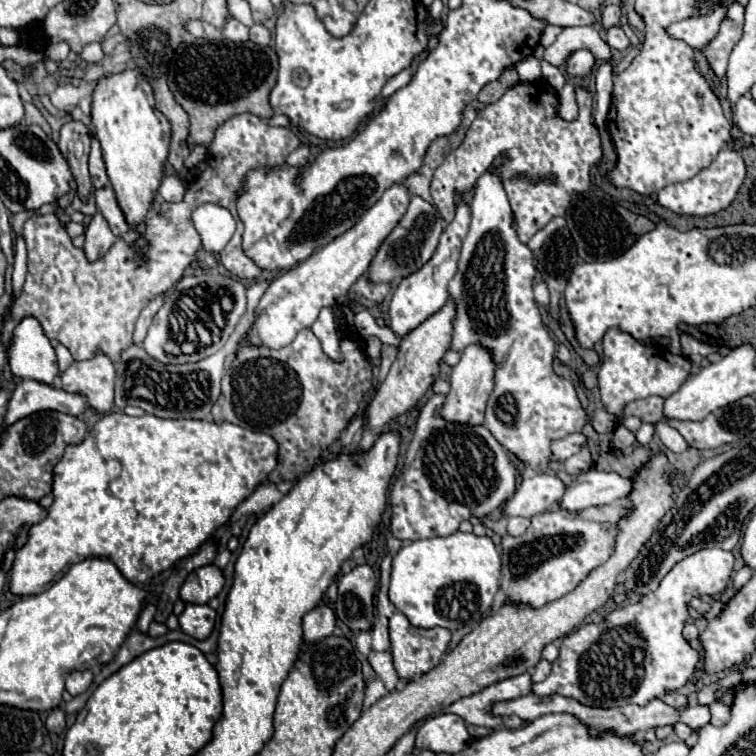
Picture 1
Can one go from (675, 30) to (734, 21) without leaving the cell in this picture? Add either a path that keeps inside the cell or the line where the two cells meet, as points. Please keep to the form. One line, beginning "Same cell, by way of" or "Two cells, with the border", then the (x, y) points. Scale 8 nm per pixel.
Two cells, with the border (701, 52), (704, 45), (707, 45), (718, 33), (720, 23), (726, 17), (729, 7)

